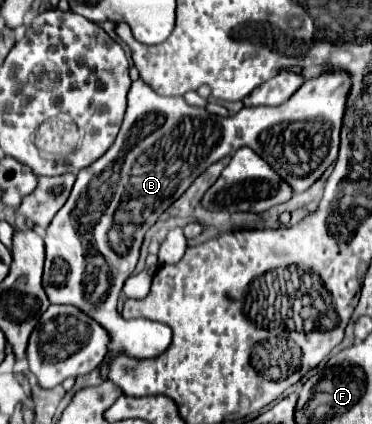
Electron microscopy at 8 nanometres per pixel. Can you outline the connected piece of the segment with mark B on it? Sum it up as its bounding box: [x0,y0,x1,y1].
[43,67,351,359]

